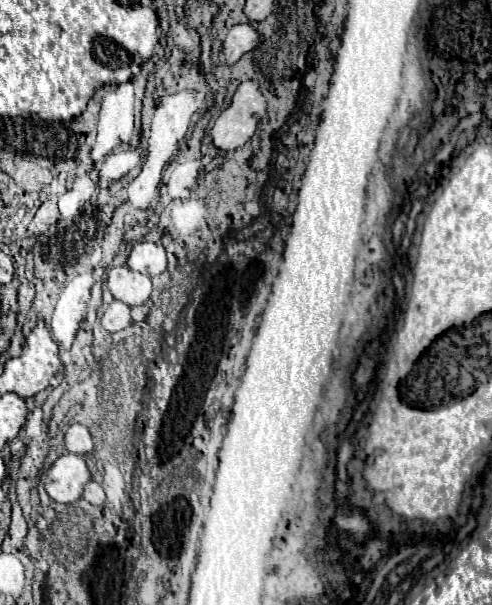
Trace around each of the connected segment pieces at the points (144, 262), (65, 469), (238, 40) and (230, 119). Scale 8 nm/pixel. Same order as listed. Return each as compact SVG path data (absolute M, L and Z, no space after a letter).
M137 242L137 244L133 244L133 248L129 252L127 266L141 274L157 276L167 268L165 248L155 242Z
M65 454L53 462L43 486L55 502L71 504L81 498L83 488L89 480L91 474L85 460L77 454Z
M237 24L229 30L223 42L225 64L235 64L247 52L247 40L259 40L259 34L251 28L251 24Z
M251 80L239 84L229 108L225 108L211 128L213 144L219 150L237 150L255 134L257 122L265 116L265 98Z

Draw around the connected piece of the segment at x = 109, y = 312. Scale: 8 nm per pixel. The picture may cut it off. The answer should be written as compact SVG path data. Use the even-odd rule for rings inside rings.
M113 300L109 304L109 308L105 310L103 318L101 318L101 324L107 332L119 332L123 328L127 328L131 324L131 314L129 314L129 306L125 302L119 302L119 300Z

